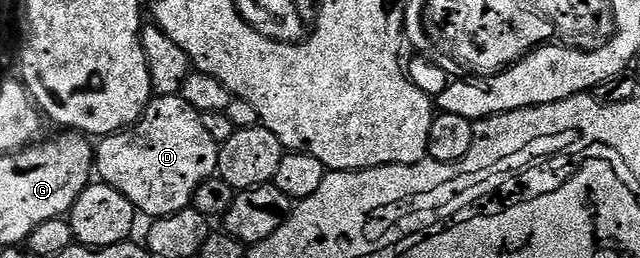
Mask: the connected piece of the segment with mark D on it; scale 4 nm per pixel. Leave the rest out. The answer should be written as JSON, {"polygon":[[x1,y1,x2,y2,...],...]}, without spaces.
{"polygon":[[180,94,154,95,137,123,121,132,113,132,96,145,95,172,100,183,110,184,115,190,119,190,119,194,127,197,138,213,145,215,146,212,149,218,173,216,190,207,195,190,218,175,218,151,215,138,211,138,211,134,207,134,207,129,203,127,201,113,195,111]]}

